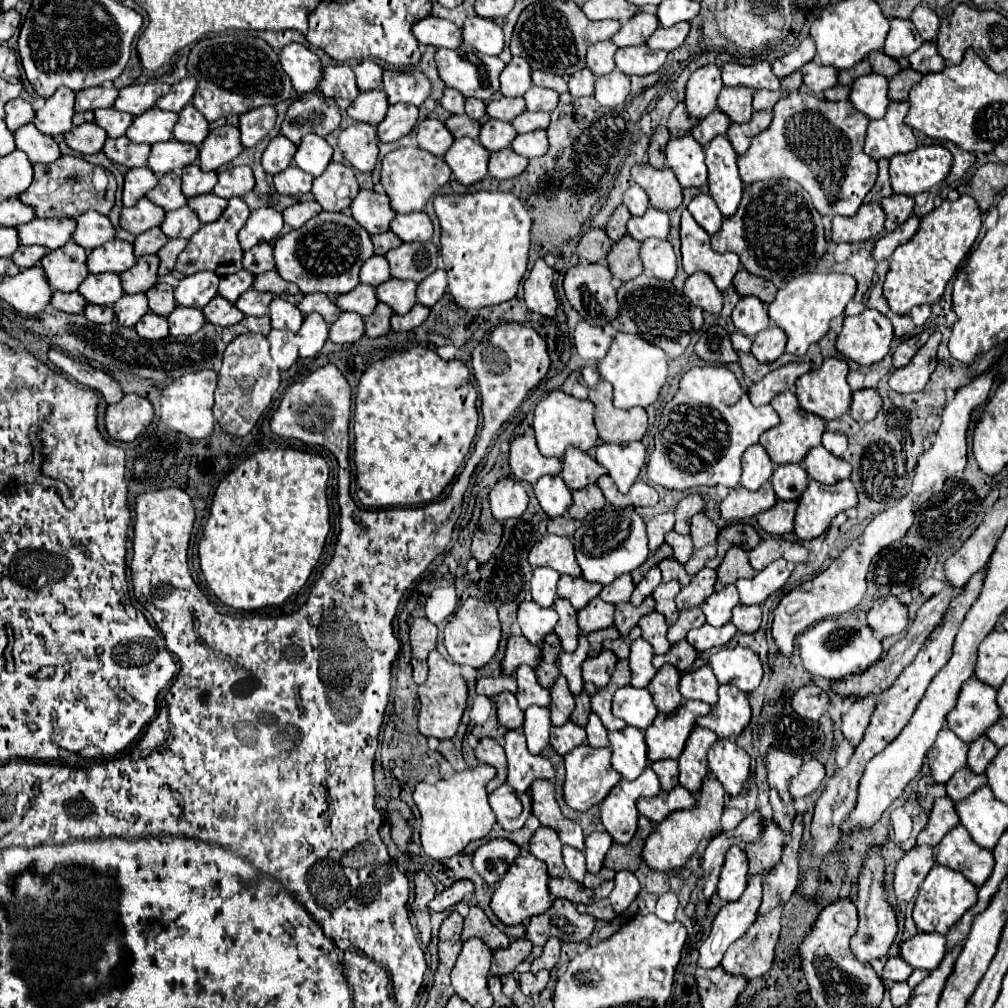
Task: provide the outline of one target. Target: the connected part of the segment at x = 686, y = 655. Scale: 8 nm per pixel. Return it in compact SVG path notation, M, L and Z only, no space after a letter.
M682 640L680 644L672 646L672 650L668 652L668 656L664 656L664 662L660 662L660 666L672 664L678 668L678 672L686 672L686 670L690 670L690 666L694 664L696 658L698 658L698 652L686 640Z

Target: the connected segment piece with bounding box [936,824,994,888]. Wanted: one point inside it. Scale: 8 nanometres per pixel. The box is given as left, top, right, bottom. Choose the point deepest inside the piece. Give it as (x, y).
(958, 851)

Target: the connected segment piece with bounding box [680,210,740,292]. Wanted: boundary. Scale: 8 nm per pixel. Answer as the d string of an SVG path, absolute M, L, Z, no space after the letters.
M688 210L682 212L682 266L686 274L706 272L714 280L720 292L726 292L734 274L740 270L740 258L736 254L718 254L710 246L710 236L696 224Z

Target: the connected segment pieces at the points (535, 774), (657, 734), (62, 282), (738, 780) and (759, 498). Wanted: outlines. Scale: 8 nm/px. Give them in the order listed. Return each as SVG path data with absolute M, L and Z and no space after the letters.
M510 730L504 736L504 750L508 758L508 780L516 792L530 792L534 780L554 780L556 772L548 758L534 756L526 748L522 732Z
M684 702L672 716L658 714L656 724L648 728L646 734L646 746L648 746L648 760L678 760L680 754L686 748L686 740L690 738L696 718L706 716L710 712L710 706L704 702Z
M68 242L58 250L48 252L48 256L44 256L40 264L54 290L74 292L90 274L86 260L88 260L86 250L80 248L76 242Z
M718 740L708 750L708 766L730 796L744 792L750 780L750 756L734 740Z
M766 482L760 490L752 492L746 490L744 486L736 486L734 490L730 490L730 494L722 500L720 504L720 514L722 520L726 522L736 522L742 518L752 518L758 516L760 512L766 512L772 508L772 504L776 504L776 496L772 490L772 484Z

